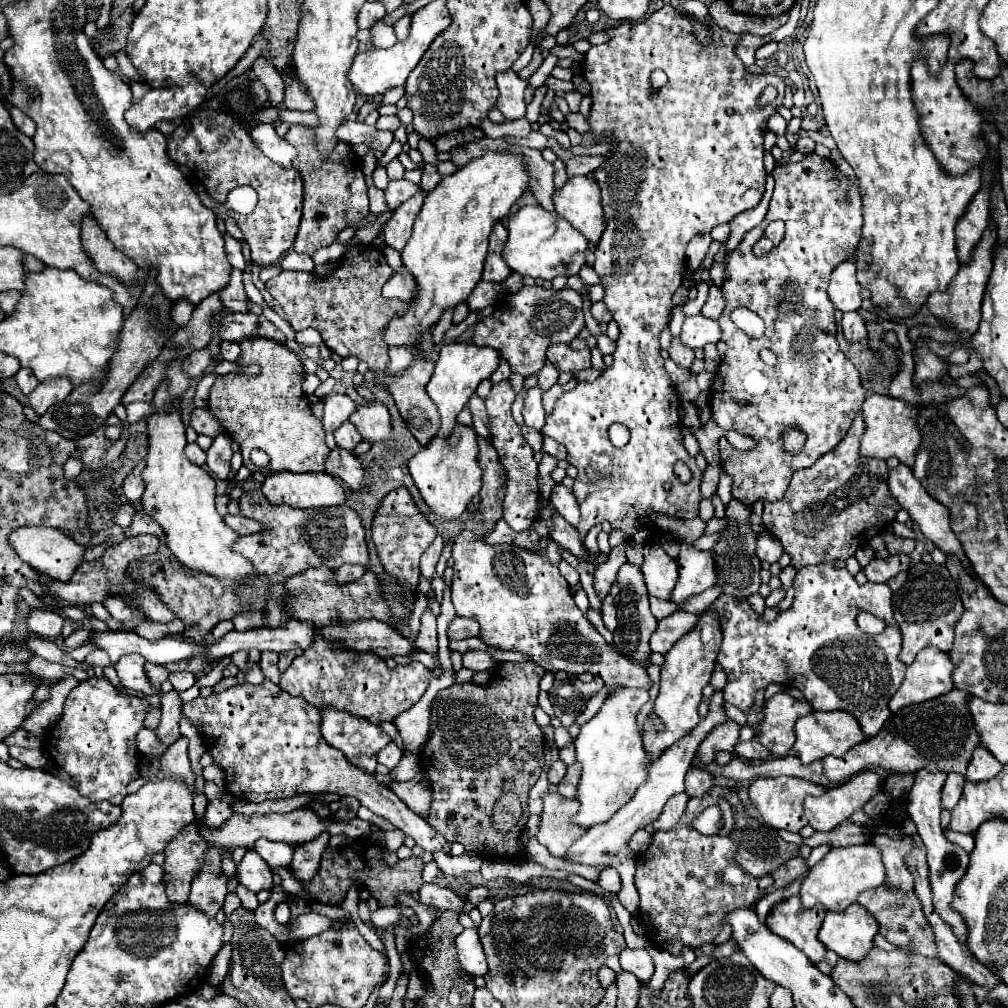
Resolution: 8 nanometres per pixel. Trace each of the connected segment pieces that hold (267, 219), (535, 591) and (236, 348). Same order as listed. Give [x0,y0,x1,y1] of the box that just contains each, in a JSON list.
[[168,108,302,266],[452,530,650,688],[220,342,242,362]]

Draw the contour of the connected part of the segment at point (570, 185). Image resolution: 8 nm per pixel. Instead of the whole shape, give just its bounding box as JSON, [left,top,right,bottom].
[552,176,602,244]

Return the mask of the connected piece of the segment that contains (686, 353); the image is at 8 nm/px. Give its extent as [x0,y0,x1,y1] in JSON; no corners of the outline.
[670,338,694,370]

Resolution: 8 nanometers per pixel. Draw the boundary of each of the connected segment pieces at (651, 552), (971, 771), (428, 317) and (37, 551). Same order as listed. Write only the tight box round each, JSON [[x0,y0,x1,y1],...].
[[642,544,678,600],[966,748,1002,782],[384,152,528,346],[10,528,84,582]]

